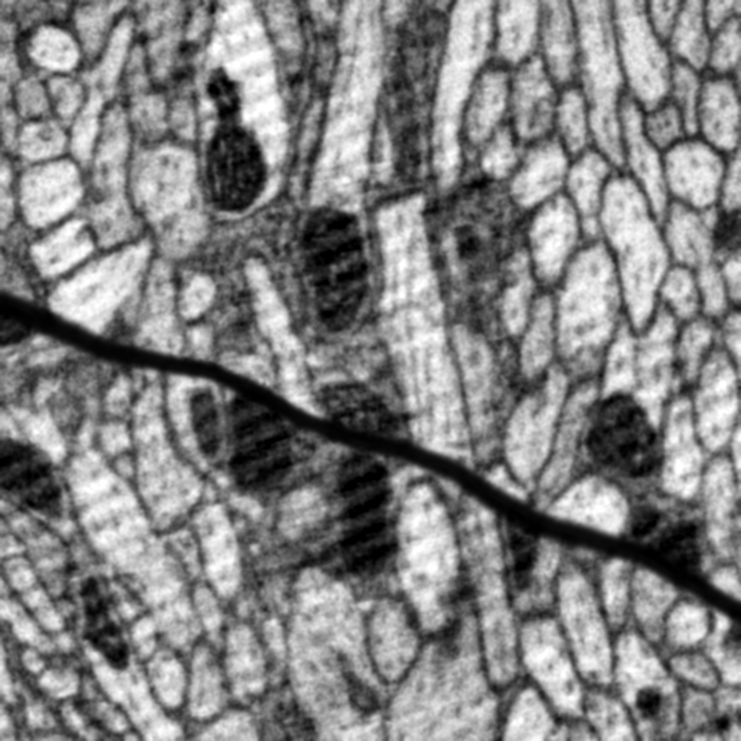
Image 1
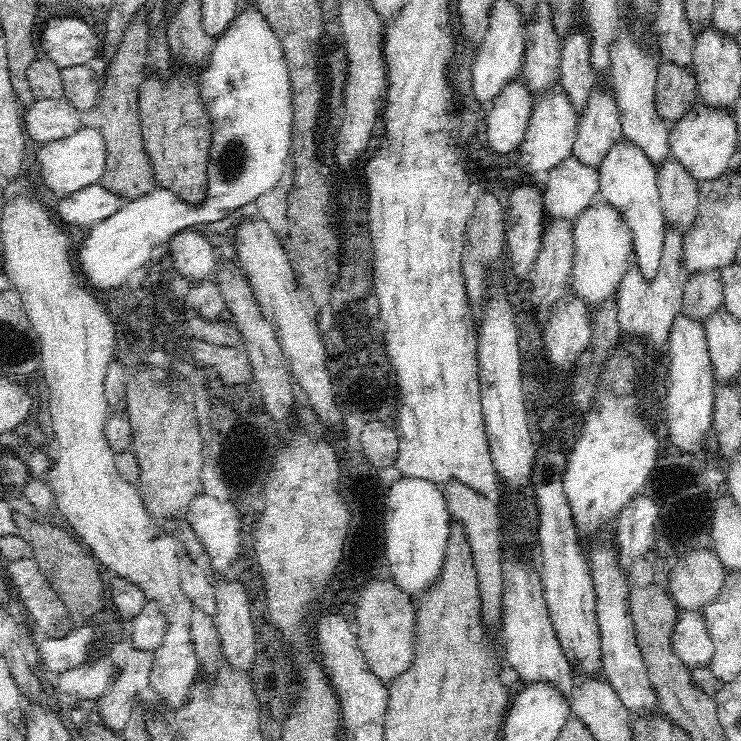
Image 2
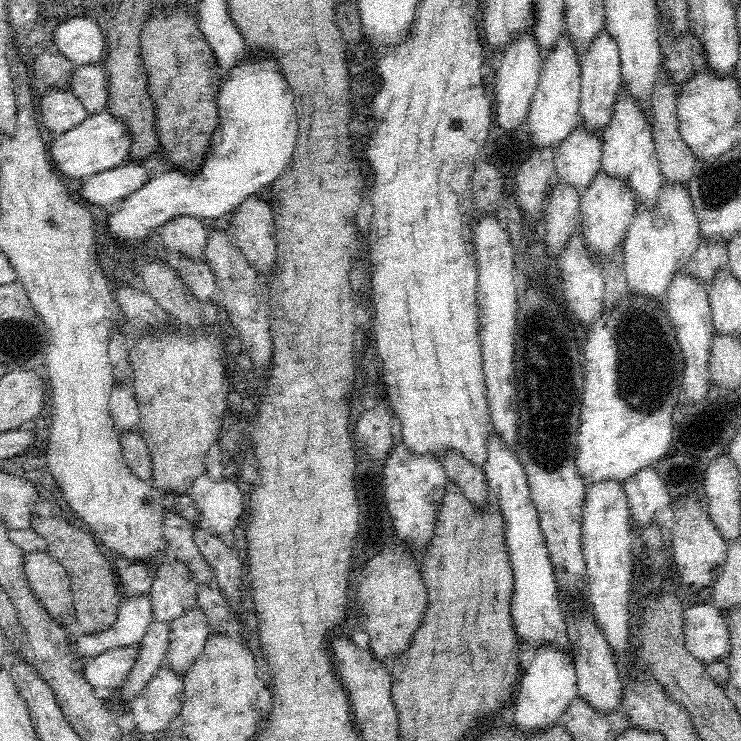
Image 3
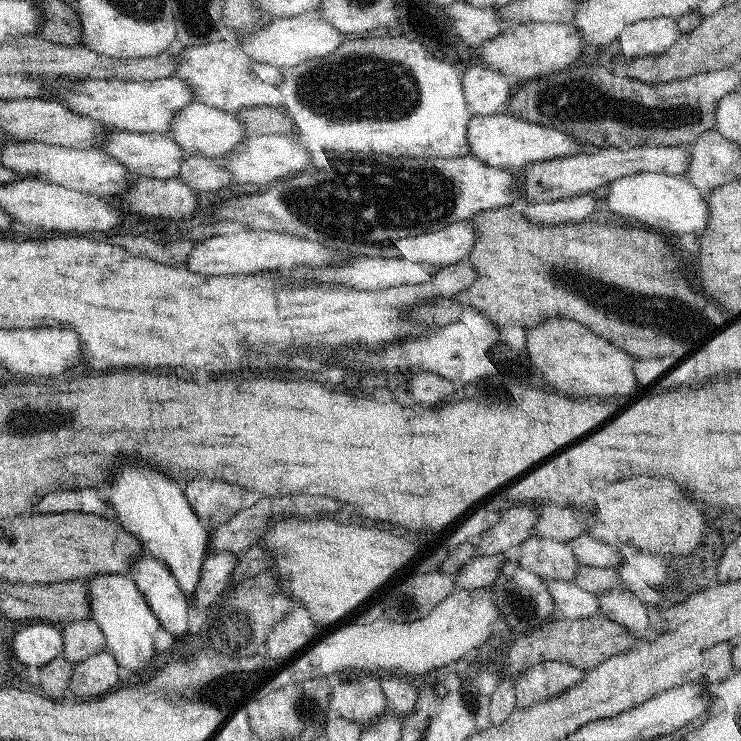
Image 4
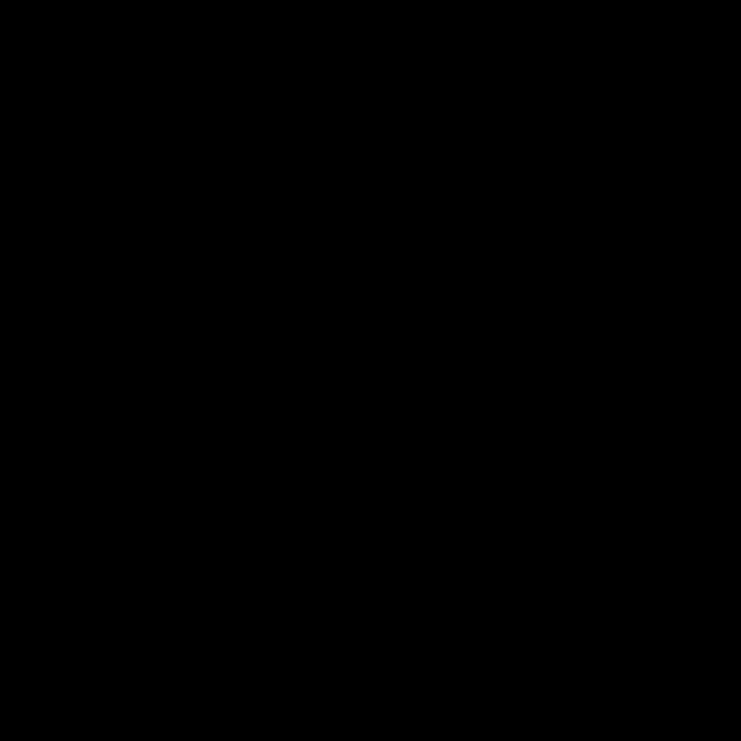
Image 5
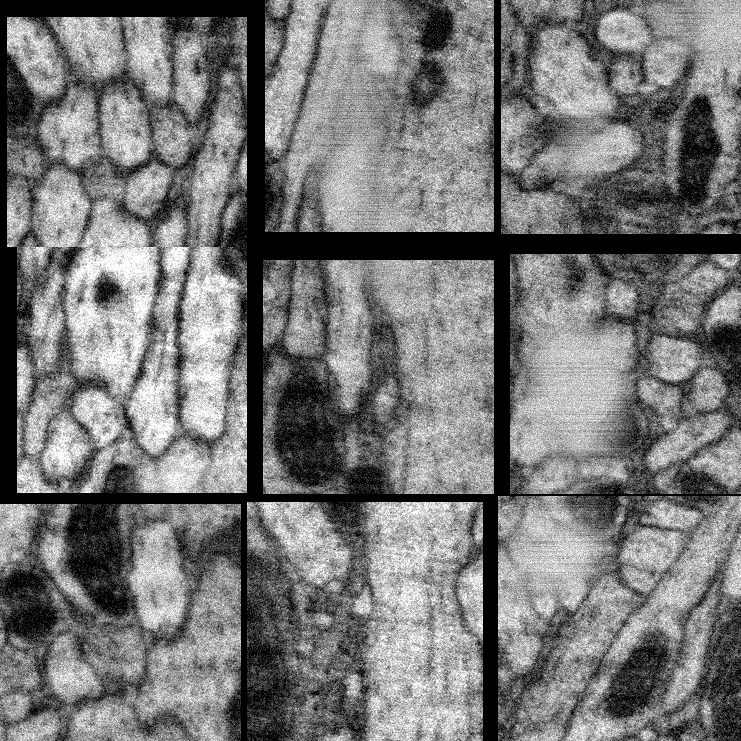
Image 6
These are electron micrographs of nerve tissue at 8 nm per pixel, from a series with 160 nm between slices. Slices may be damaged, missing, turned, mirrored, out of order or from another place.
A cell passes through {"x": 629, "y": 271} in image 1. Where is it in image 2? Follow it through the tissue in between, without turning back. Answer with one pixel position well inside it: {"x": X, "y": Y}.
{"x": 629, "y": 180}

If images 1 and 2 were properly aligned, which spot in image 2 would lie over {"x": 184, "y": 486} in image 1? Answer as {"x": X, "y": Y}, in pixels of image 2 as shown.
{"x": 178, "y": 502}

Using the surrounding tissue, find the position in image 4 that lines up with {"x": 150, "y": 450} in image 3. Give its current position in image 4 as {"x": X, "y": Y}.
{"x": 427, "y": 587}

